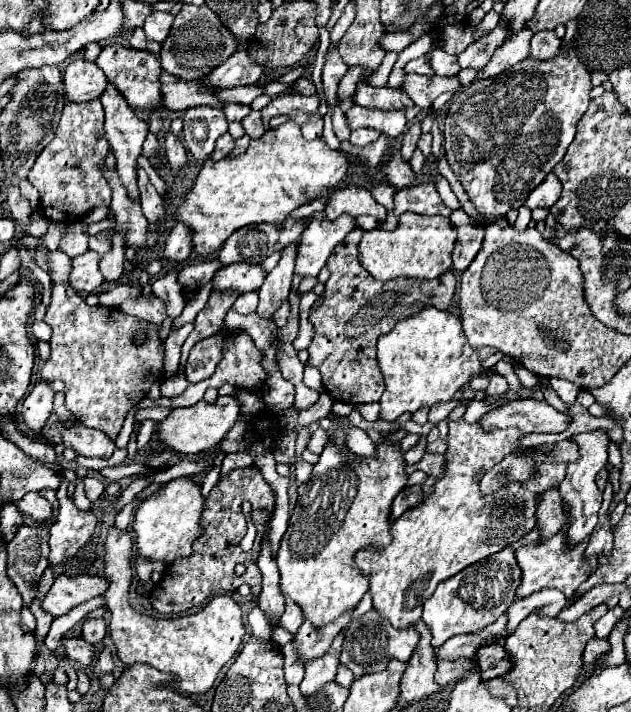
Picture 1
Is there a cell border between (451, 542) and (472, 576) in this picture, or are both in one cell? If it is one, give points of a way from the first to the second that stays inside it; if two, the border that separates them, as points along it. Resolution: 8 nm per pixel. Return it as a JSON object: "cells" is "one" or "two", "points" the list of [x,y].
{"cells":"two","points":[[435,591],[443,581],[450,579],[453,575],[457,575],[457,573],[466,569],[469,565],[503,550]]}

